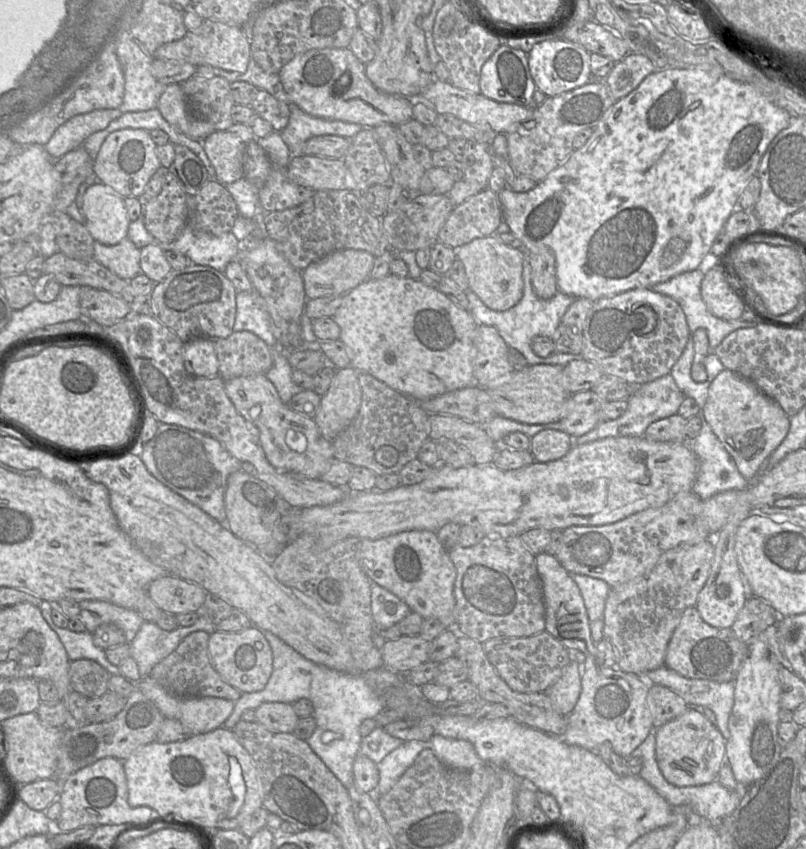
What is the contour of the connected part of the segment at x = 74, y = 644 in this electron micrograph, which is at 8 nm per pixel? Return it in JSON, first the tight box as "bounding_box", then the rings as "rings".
{"bounding_box":[39,600,121,675],"rings":[[[43,600],[39,608],[50,628],[59,636],[66,649],[69,660],[91,659],[104,667],[110,675],[121,675],[118,666],[111,664],[107,659],[105,650],[94,644],[91,632],[87,630],[75,632],[69,628],[61,628],[55,625],[51,615],[53,606],[54,603]]]}

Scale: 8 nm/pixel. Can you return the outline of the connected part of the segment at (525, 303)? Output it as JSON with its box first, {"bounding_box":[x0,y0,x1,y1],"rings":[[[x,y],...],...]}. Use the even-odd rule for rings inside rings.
{"bounding_box":[465,259,580,366],"rings":[[[527,259],[523,263],[522,278],[524,282],[523,296],[514,307],[506,311],[491,310],[480,300],[480,298],[474,292],[471,290],[465,291],[466,297],[469,301],[469,312],[473,315],[477,321],[477,324],[495,327],[508,347],[514,348],[523,354],[529,365],[550,364],[565,366],[570,361],[576,359],[577,357],[580,357],[574,354],[555,352],[548,357],[541,358],[533,352],[531,347],[532,339],[535,336],[546,336],[553,340],[561,318],[576,298],[564,294],[559,290],[550,299],[545,300],[539,298],[532,287],[531,265]]]}

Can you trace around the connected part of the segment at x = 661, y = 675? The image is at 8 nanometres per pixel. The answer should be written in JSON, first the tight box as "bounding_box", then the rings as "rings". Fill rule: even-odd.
{"bounding_box":[645,665,734,740],"rings":[[[665,665],[645,674],[654,684],[667,687],[679,695],[688,706],[703,706],[712,710],[717,729],[725,740],[729,739],[728,720],[734,705],[734,680],[716,682],[686,678]]]}

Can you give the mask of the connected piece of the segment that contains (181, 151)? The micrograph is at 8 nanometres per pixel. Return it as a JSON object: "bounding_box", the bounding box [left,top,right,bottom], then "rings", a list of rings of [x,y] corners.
{"bounding_box":[168,145,211,197],"rings":[[[174,145],[175,158],[168,170],[181,182],[189,197],[194,197],[211,180],[203,162],[186,146]]]}

